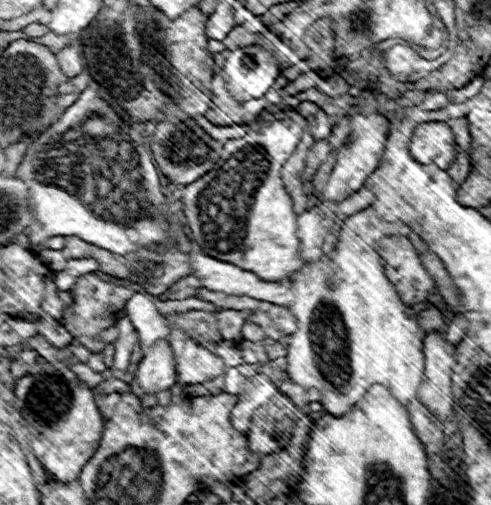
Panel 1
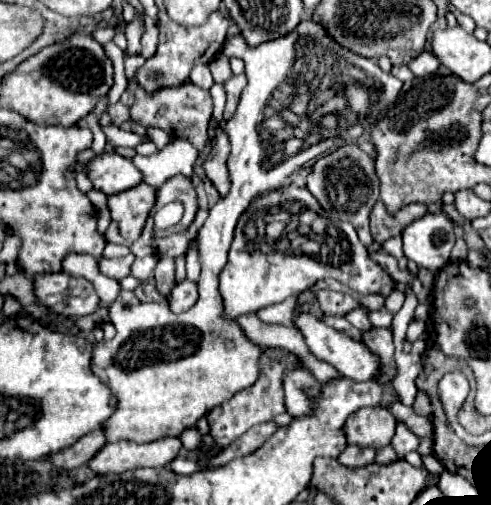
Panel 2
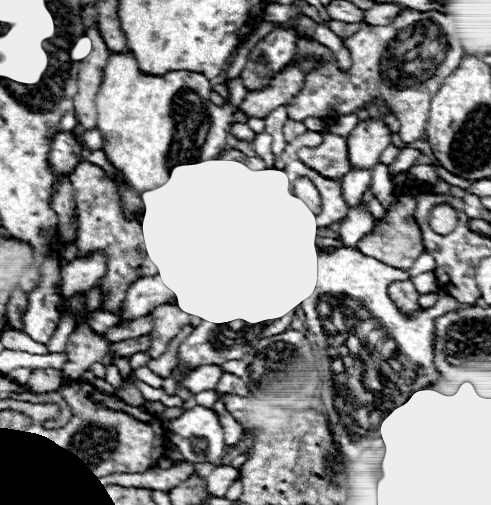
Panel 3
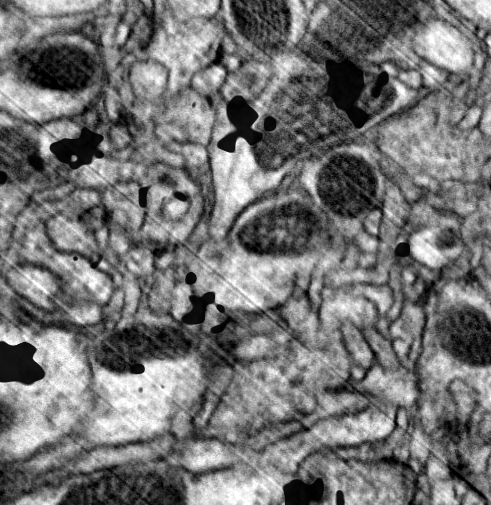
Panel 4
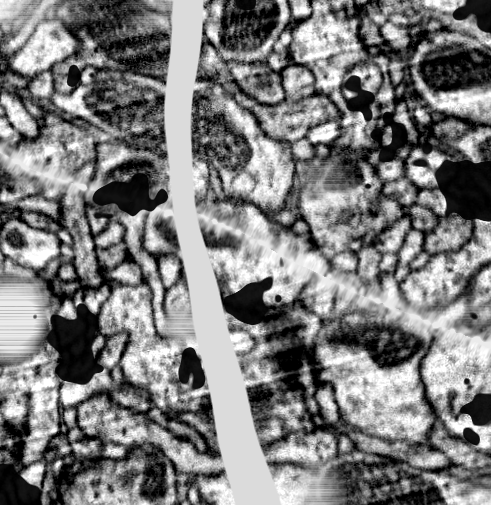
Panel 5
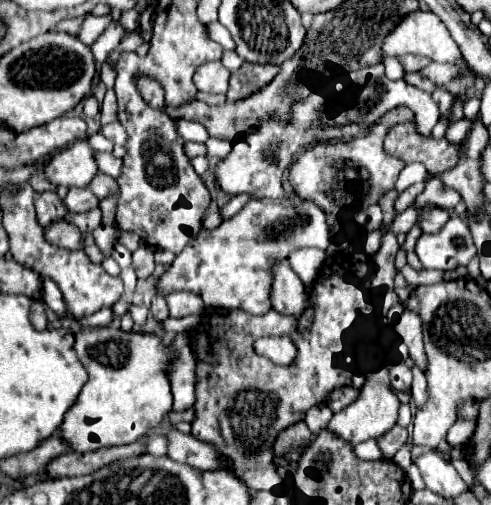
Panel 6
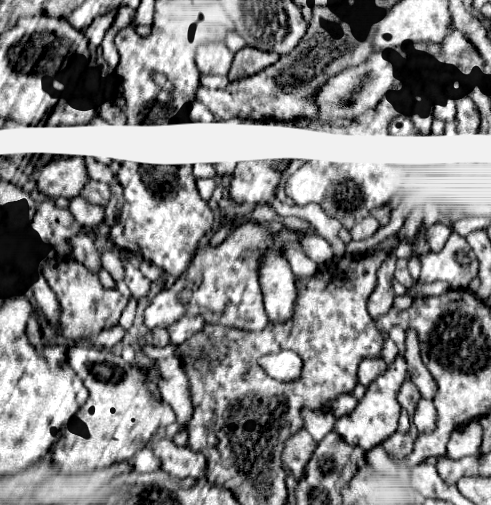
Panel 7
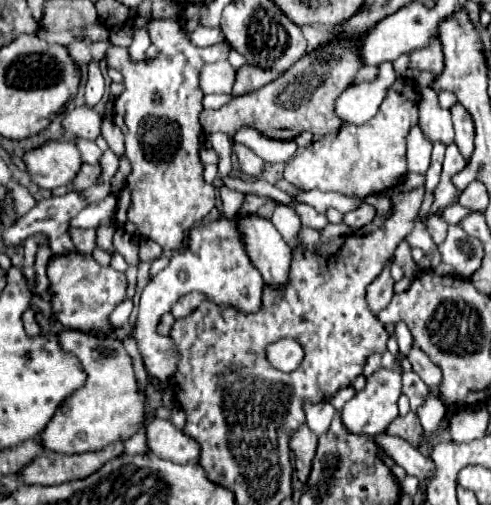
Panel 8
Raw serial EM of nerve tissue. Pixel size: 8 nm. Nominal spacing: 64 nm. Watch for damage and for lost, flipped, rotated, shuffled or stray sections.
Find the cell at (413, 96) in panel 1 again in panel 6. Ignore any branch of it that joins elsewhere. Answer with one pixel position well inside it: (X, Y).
(469, 411)

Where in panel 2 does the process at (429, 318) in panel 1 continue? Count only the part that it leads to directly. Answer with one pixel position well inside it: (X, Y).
(193, 440)

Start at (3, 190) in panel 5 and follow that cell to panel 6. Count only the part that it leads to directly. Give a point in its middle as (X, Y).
(436, 192)

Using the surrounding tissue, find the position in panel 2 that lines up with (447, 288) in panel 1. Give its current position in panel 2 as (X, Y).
(230, 456)

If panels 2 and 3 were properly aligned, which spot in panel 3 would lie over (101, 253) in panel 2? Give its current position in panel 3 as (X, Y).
(290, 115)

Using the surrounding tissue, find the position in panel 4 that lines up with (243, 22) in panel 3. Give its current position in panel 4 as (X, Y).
(27, 327)

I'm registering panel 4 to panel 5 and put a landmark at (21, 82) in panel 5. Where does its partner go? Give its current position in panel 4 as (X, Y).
(456, 77)

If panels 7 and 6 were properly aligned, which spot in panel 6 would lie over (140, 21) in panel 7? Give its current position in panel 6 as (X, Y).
(140, 43)

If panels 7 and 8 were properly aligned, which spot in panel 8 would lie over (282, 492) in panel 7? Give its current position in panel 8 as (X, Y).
(282, 486)

